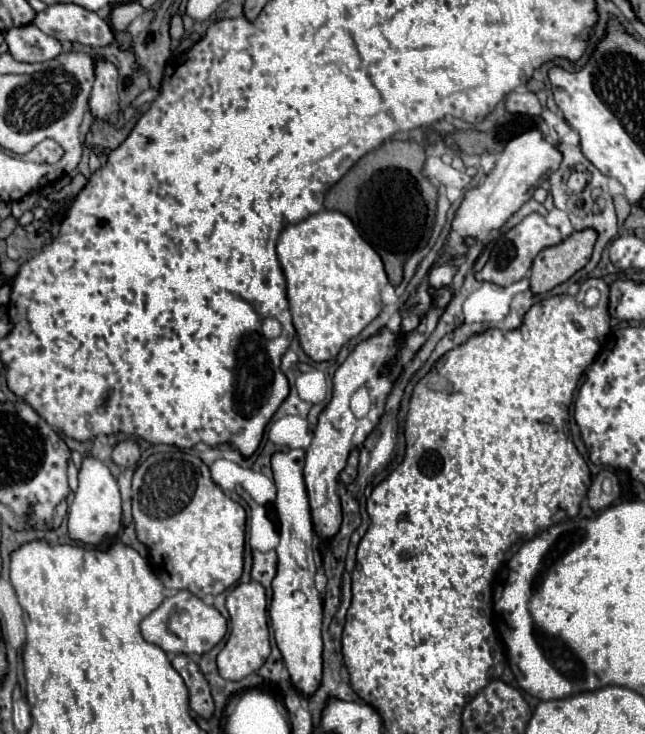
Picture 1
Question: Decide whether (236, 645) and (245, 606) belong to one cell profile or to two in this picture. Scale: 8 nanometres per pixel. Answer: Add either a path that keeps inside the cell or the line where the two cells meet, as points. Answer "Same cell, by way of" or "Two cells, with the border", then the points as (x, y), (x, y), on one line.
Same cell, by way of (240, 626)

